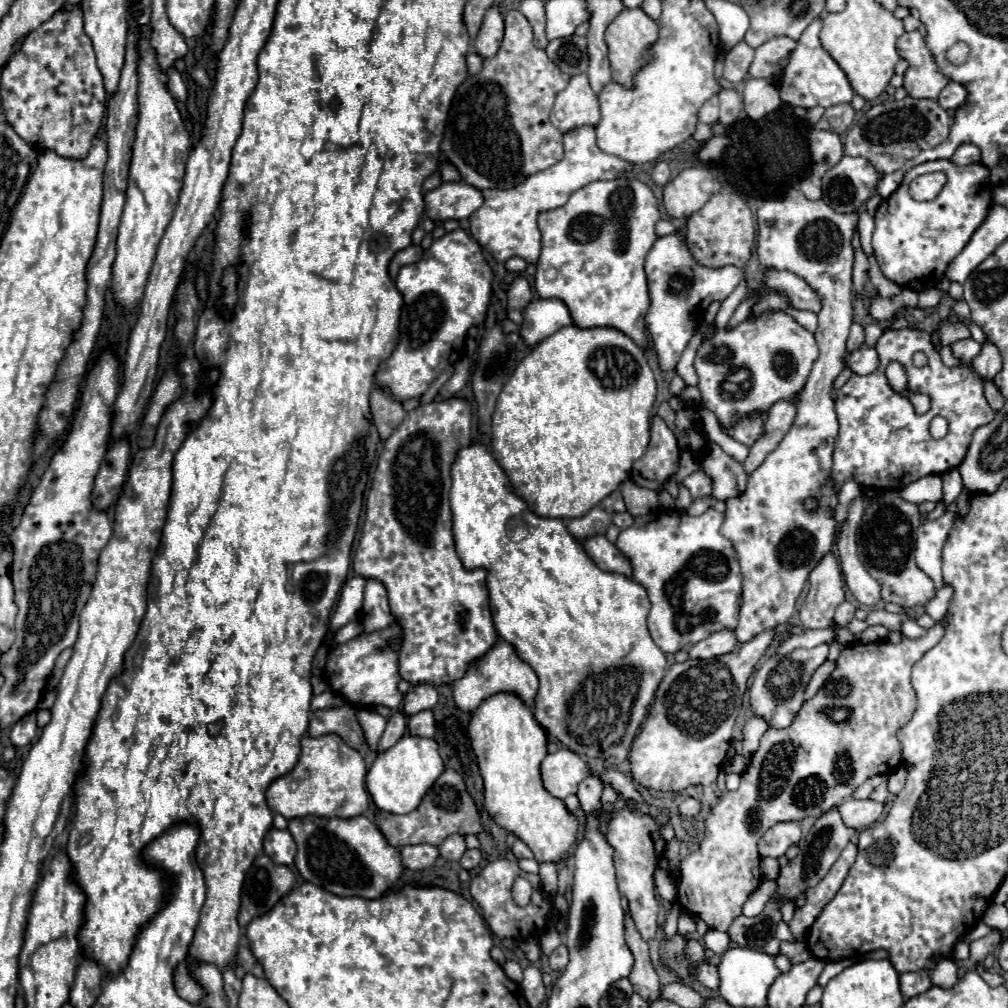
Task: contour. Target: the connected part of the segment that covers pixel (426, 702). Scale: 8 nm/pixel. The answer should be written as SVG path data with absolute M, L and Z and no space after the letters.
M430 683L414 685L404 697L404 713L416 715L424 709L432 709L436 705L436 701L438 701L438 693Z

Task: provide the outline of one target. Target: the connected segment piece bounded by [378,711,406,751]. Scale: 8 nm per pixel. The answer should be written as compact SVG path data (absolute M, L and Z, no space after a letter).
M396 711L396 713L392 713L392 715L388 717L388 725L386 725L386 731L384 731L382 739L380 739L378 751L390 749L404 733L406 733L406 717L404 717L404 713Z

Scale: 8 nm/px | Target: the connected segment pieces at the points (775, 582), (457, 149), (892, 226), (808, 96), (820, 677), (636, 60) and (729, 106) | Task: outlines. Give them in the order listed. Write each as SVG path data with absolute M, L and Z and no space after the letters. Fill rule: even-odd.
M792 189L780 201L766 201L758 209L758 259L766 267L784 269L806 279L822 299L822 311L818 313L818 329L814 333L816 343L820 347L820 357L814 361L812 373L800 393L800 401L796 407L796 417L792 429L780 441L780 445L764 459L764 463L748 477L748 487L740 497L730 497L726 501L722 535L728 537L738 553L740 571L742 571L742 605L740 619L736 627L736 637L740 643L750 641L754 635L774 629L790 619L794 613L796 599L808 579L808 573L816 567L816 563L832 549L834 533L836 533L836 505L838 505L838 489L832 481L832 451L838 433L838 419L834 411L832 387L840 371L844 369L846 357L846 339L852 325L852 259L854 251L850 239L854 235L858 217L854 213L840 215L832 211L822 199L810 201L800 191ZM814 497L820 505L818 509L806 509L804 501Z
M508 11L504 19L506 31L498 53L484 61L482 71L478 75L468 77L458 87L440 145L440 151L460 171L462 179L476 189L516 187L520 183L516 179L524 179L538 171L544 171L562 159L562 133L550 123L548 115L554 105L556 93L568 85L570 77L556 69L556 65L552 65L546 51L534 47L532 27L520 11Z
M928 161L912 167L902 185L888 197L888 203L884 199L874 215L874 255L882 273L898 285L912 285L910 289L914 291L938 285L948 263L962 251L988 213L992 203L992 185L988 177L990 169L984 163L956 167L950 161ZM930 171L944 171L948 177L946 185L936 199L914 201L908 193L910 181Z
M816 19L808 25L808 29L798 39L796 49L790 53L788 65L780 77L780 83L778 83L780 97L784 103L788 103L792 107L804 107L804 109L810 109L816 105L832 107L838 103L850 103L854 97L854 91L852 91L852 85L850 85L846 73L820 45L820 39L818 39L820 27L822 27L820 19Z
M826 661L824 665L820 665L820 669L816 669L816 673L812 675L812 679L810 679L808 687L806 687L804 699L810 699L810 697L814 697L814 695L816 695L816 691L824 685L824 681L830 677L830 673L832 673L832 669L834 669L834 667L836 667L836 663L834 663L834 661Z
M622 9L620 17L608 25L608 33L604 33L604 39L608 41L608 61L612 69L612 79L622 83L624 87L632 85L634 73L642 67L642 57L646 49L656 41L658 27L654 19L650 19L642 9Z
M722 89L718 93L720 99L720 123L732 125L740 117L742 109L742 99L734 89Z

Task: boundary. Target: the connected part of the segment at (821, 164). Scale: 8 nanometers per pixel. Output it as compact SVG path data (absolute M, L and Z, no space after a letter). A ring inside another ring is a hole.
M812 129L808 135L808 143L810 143L810 153L812 153L812 173L818 177L822 177L844 155L838 133Z

